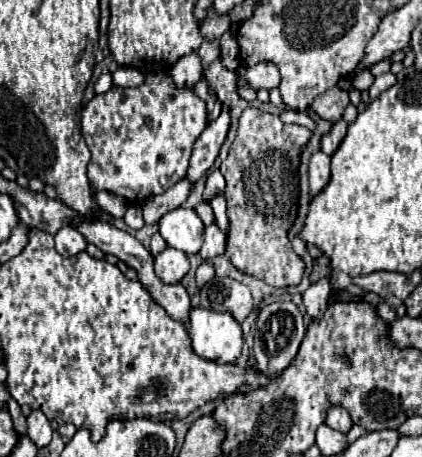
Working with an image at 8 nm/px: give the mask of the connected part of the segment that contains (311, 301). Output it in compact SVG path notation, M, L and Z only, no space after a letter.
M328 277L320 279L318 283L310 285L310 289L304 291L304 305L306 305L306 311L312 319L320 319L322 313L326 311L330 291L332 291L332 283Z

